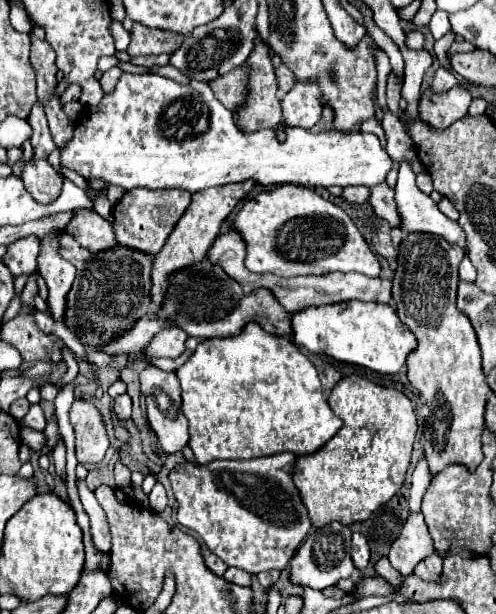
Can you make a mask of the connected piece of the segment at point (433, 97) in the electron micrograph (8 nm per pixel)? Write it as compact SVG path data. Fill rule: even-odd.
M454 86L444 94L432 94L426 88L420 96L420 118L434 128L444 128L468 114L472 94L464 86Z

